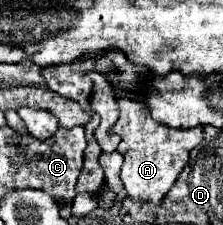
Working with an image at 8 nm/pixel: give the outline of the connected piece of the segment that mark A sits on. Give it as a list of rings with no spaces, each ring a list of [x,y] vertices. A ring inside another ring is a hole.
[[[130,100],[122,108],[118,122],[112,126],[112,130],[122,138],[122,142],[118,144],[118,152],[124,156],[120,178],[124,182],[126,192],[132,198],[158,204],[166,196],[166,192],[174,186],[176,178],[186,166],[190,150],[202,142],[202,128],[198,126],[198,128],[174,130],[170,126],[158,124],[152,120],[150,112],[144,106],[140,108],[140,104],[134,104]],[[134,108],[140,112],[134,112]]]

